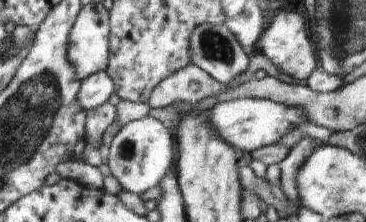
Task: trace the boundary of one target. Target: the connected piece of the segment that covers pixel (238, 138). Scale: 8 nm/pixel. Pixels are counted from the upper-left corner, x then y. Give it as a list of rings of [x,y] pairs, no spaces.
[[[255,97],[219,101],[210,111],[211,128],[220,136],[221,140],[224,140],[224,143],[233,147],[239,154],[245,152],[251,154],[256,149],[274,145],[293,127],[308,121],[305,110]]]

